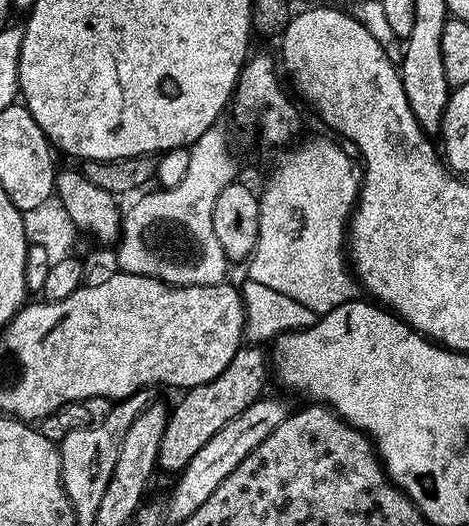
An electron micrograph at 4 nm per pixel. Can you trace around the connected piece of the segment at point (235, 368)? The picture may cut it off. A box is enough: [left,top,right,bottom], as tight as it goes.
[159,346,270,474]

